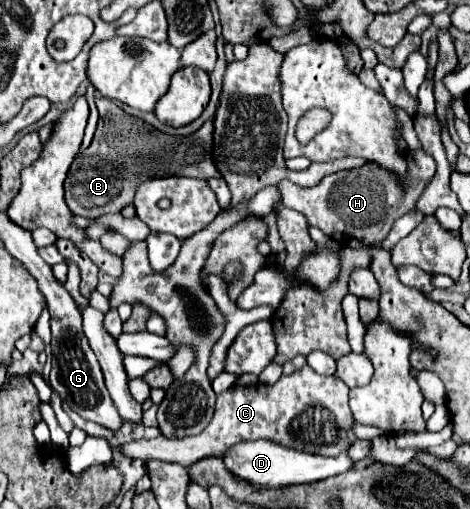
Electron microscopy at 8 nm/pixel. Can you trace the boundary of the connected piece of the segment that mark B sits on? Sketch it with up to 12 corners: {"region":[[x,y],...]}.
{"region":[[108,98],[64,182],[74,216],[132,204],[140,182],[220,178],[212,122],[168,136]]}

